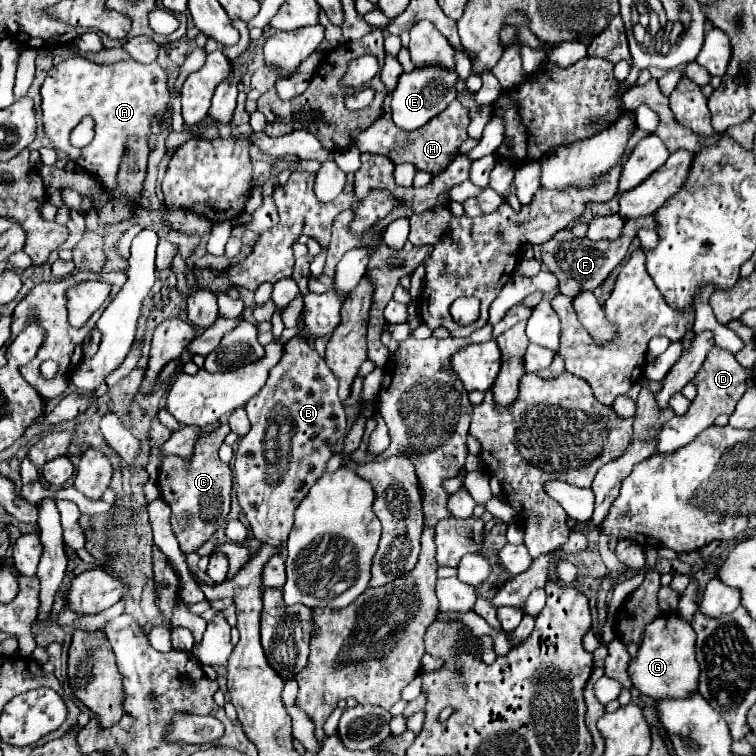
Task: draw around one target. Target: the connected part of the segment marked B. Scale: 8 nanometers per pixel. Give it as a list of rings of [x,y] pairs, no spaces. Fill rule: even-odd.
[[[298,332],[286,342],[282,360],[270,370],[260,394],[246,404],[252,428],[238,442],[234,490],[252,536],[262,544],[280,546],[286,542],[294,510],[322,476],[326,460],[346,434],[346,414],[336,392],[336,376],[304,338],[304,332]],[[282,442],[286,442],[286,448],[282,448]]]

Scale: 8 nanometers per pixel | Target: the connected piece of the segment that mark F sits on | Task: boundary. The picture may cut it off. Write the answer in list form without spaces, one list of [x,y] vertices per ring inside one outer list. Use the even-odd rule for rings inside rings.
[[[648,214],[644,218],[630,218],[628,222],[624,222],[620,238],[614,240],[614,242],[612,240],[592,242],[586,236],[584,238],[576,238],[568,228],[564,228],[564,230],[556,232],[552,240],[542,244],[542,262],[558,278],[560,292],[564,296],[576,298],[576,294],[580,294],[580,290],[592,290],[594,292],[608,278],[608,274],[624,260],[630,242],[636,238],[638,230],[642,230],[642,228],[656,230],[654,214]]]

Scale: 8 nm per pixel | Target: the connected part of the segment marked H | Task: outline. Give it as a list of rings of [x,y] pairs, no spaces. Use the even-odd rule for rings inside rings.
[[[458,100],[452,102],[448,110],[444,110],[444,114],[438,114],[436,118],[432,118],[428,126],[422,126],[420,130],[414,130],[414,132],[404,132],[396,128],[390,114],[382,114],[368,130],[364,130],[364,134],[360,134],[360,138],[356,138],[356,148],[368,154],[384,154],[394,164],[410,162],[416,166],[416,170],[424,170],[424,172],[430,172],[432,176],[438,176],[456,158],[460,144],[468,138],[466,134],[468,124],[470,124],[468,112],[460,106]]]

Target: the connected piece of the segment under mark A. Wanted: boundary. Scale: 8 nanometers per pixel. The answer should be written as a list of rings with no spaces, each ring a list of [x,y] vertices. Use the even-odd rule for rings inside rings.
[[[68,58],[52,66],[40,94],[44,134],[50,140],[50,146],[56,152],[68,154],[78,168],[92,178],[98,178],[106,192],[112,192],[118,186],[116,176],[126,154],[128,138],[150,136],[152,122],[164,122],[172,100],[166,70],[158,62],[140,64],[132,58],[116,64],[94,64],[86,58]],[[84,116],[94,118],[96,136],[86,148],[74,148],[68,136]]]

